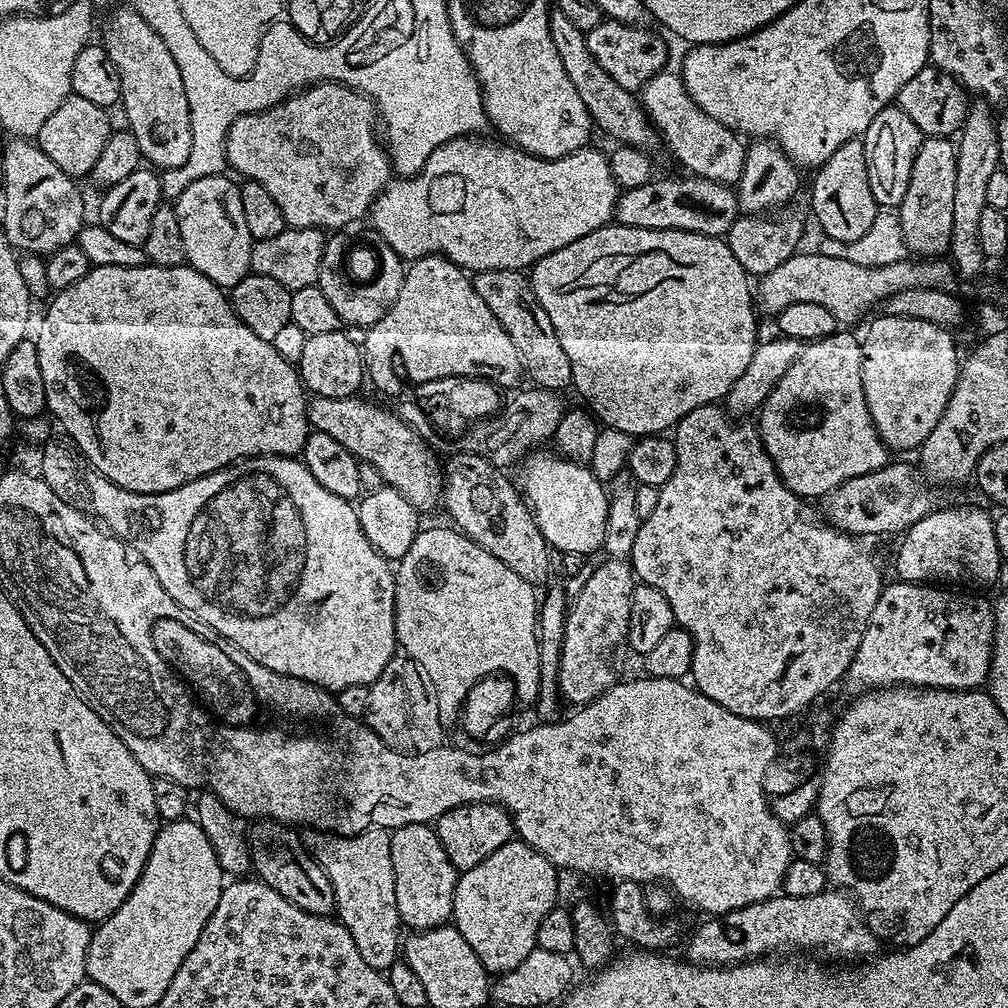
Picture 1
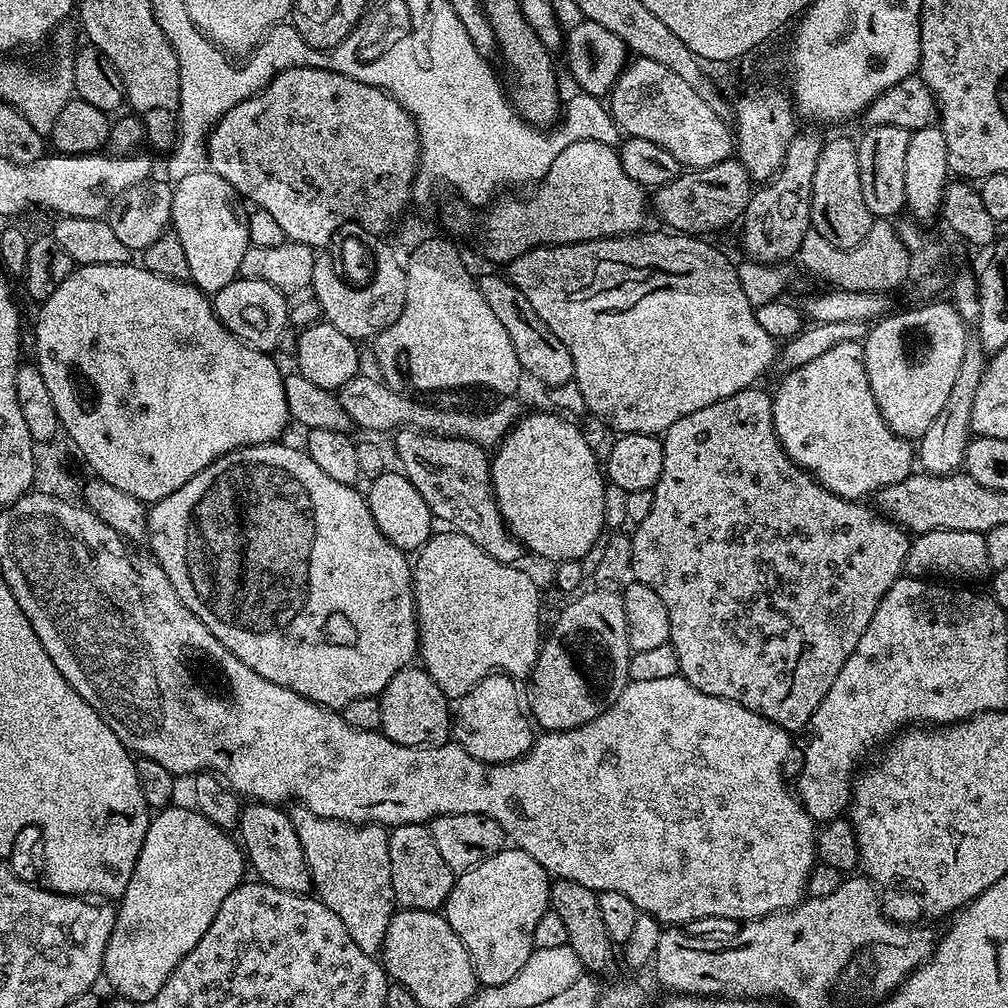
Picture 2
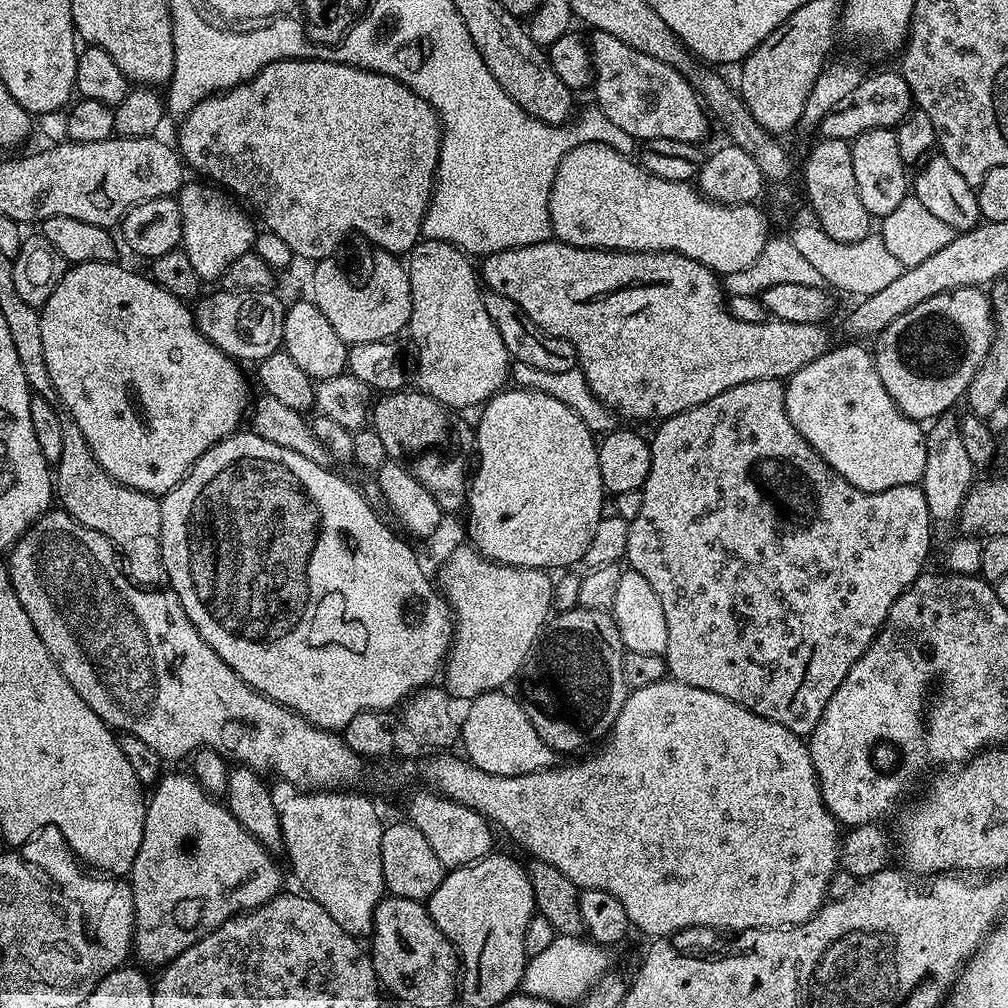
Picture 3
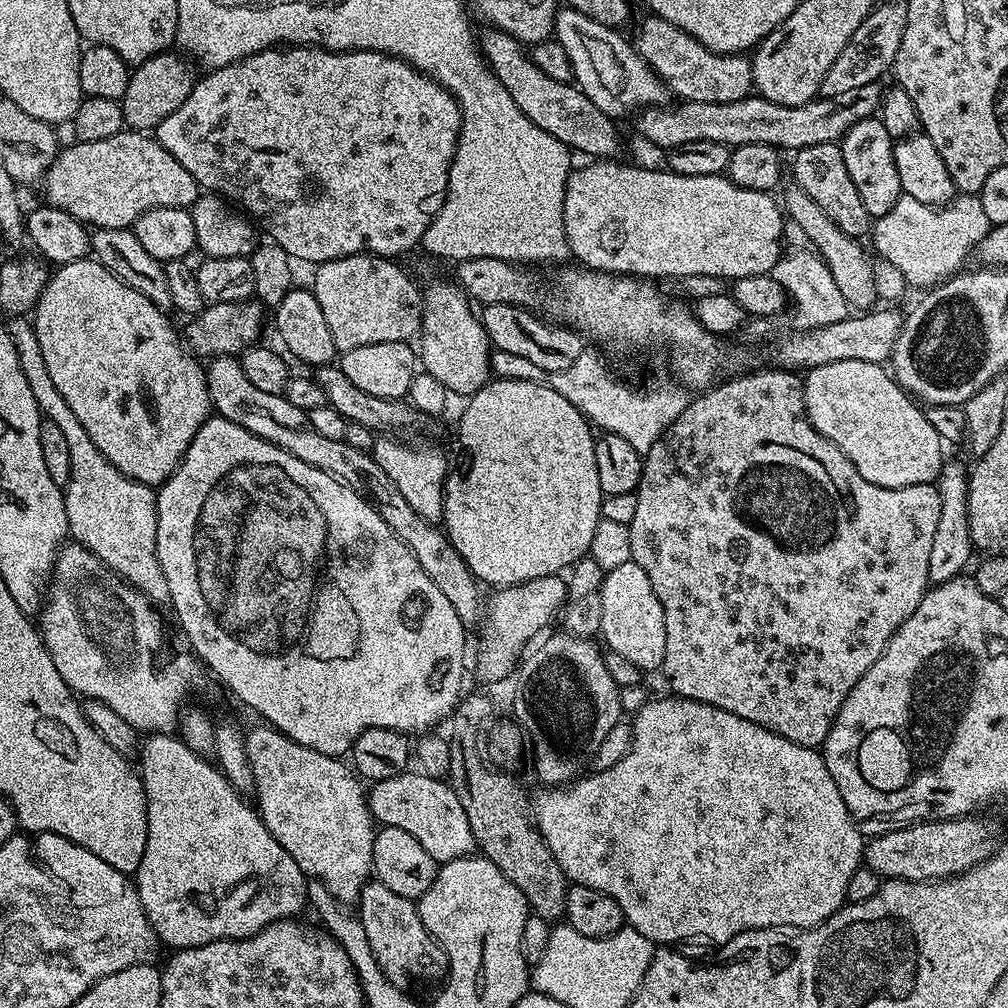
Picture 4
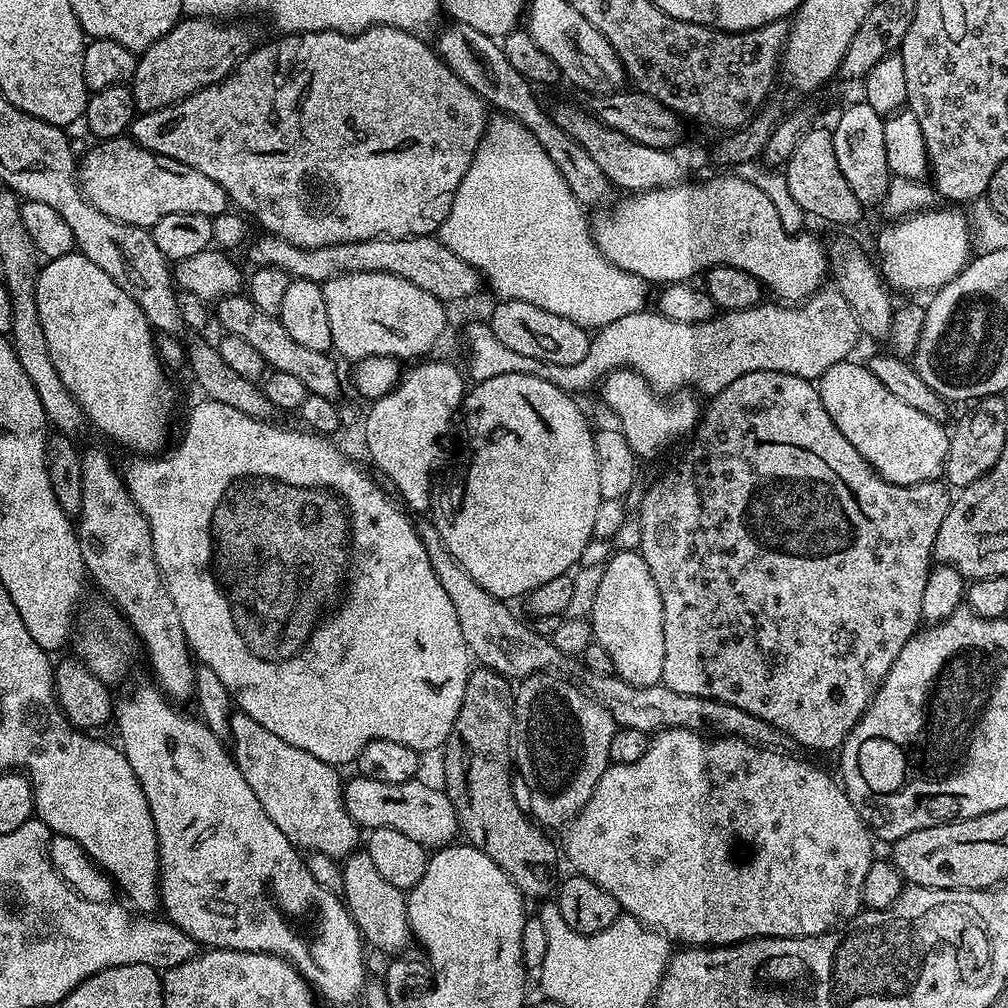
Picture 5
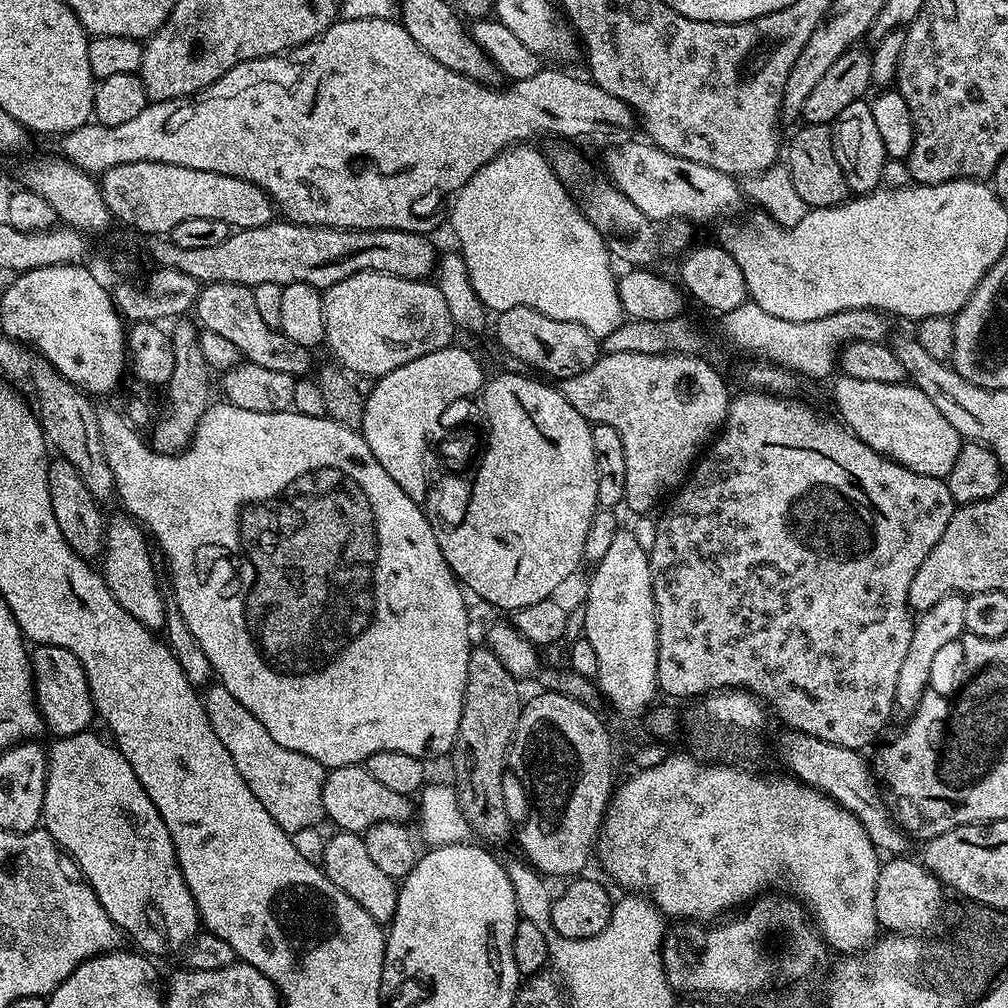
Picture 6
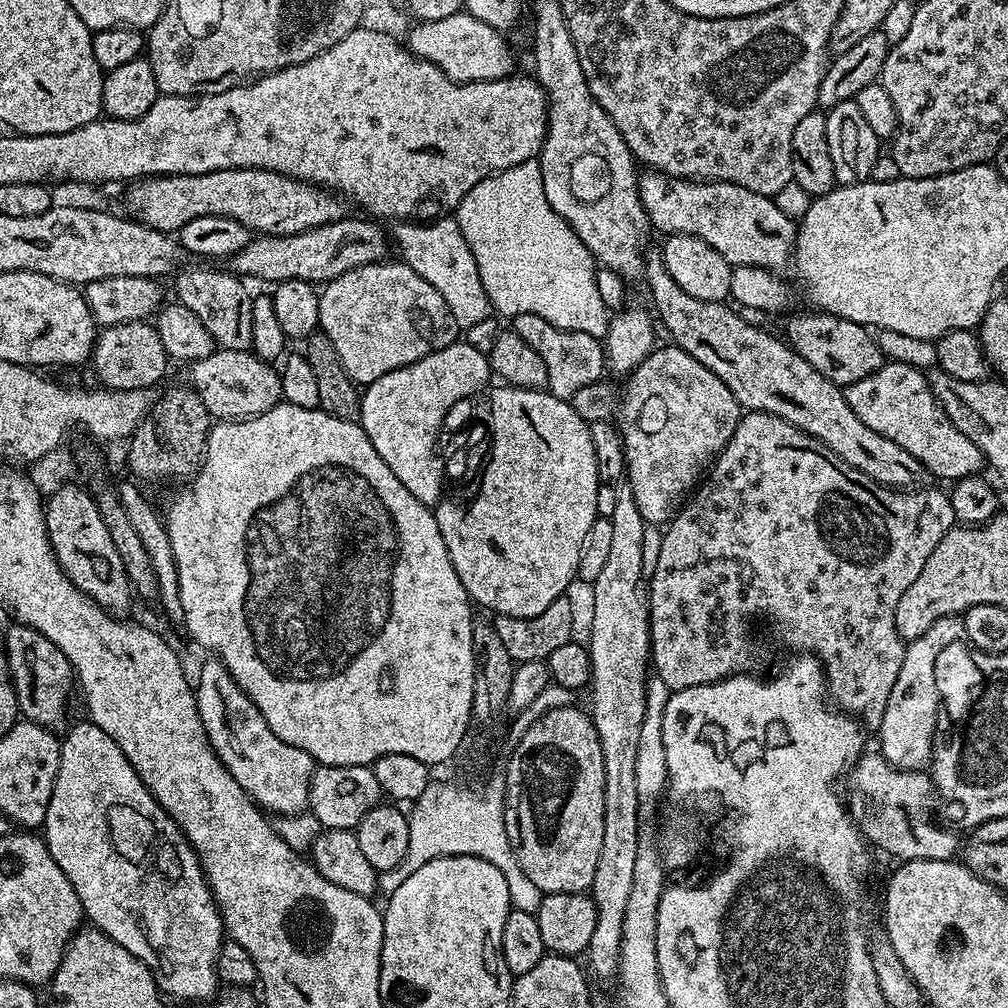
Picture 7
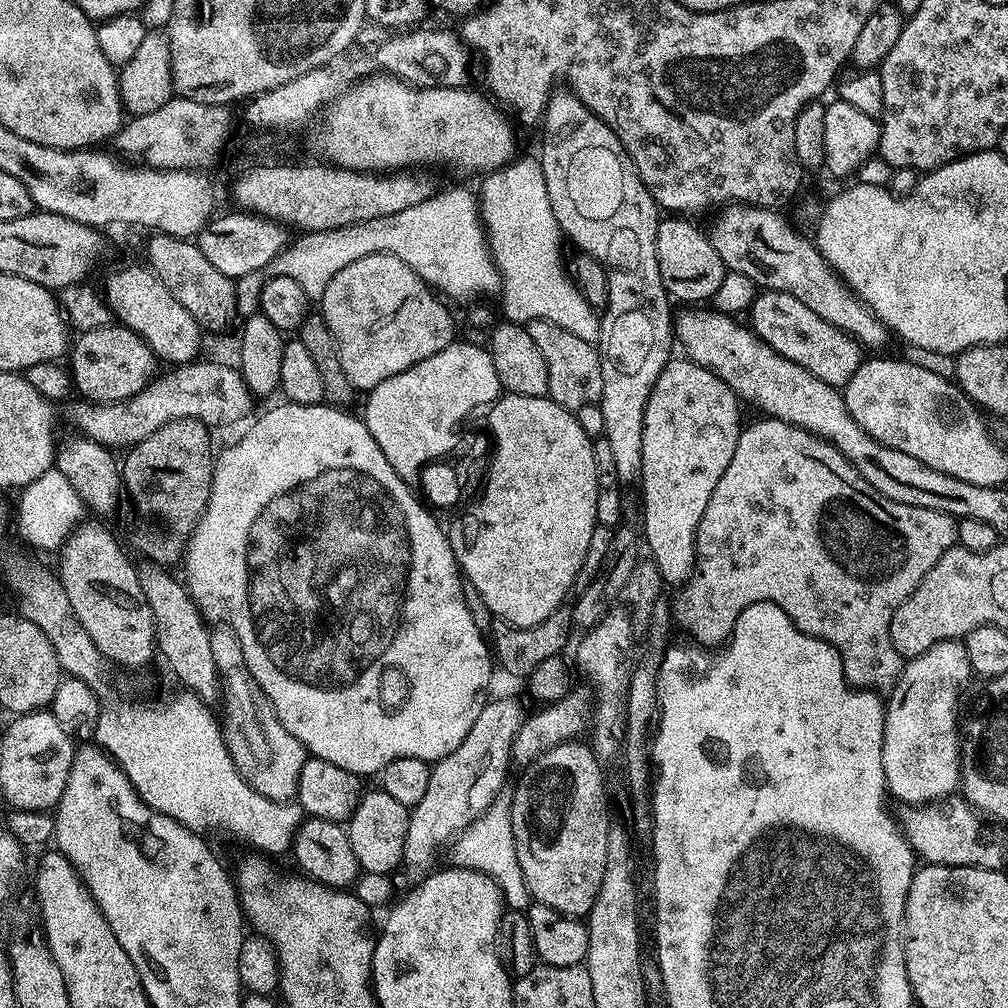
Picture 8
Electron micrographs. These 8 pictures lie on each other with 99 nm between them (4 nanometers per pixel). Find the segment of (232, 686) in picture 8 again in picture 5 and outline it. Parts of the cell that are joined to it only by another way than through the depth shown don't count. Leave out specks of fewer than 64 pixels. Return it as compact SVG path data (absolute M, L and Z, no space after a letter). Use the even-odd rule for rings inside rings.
M233 711L231 718L228 736L232 759L238 770L242 770L242 778L246 778L258 802L262 802L262 810L270 814L270 822L305 853L321 852L343 858L357 851L359 844L356 843L359 840L361 843L362 832L344 805L344 784L336 773L339 771L322 762L322 758L314 758L314 754L282 742L282 738L270 734L266 726L258 726L245 712Z

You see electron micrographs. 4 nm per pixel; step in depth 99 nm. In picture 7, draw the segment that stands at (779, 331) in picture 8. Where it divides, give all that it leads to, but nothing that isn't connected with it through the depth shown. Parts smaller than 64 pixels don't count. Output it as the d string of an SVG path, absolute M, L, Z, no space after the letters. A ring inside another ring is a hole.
M807 311L801 316L790 317L783 335L787 344L806 358L806 362L810 362L818 374L826 374L830 382L847 386L874 374L884 365L886 359L877 344L877 337L865 325L832 316L829 312Z

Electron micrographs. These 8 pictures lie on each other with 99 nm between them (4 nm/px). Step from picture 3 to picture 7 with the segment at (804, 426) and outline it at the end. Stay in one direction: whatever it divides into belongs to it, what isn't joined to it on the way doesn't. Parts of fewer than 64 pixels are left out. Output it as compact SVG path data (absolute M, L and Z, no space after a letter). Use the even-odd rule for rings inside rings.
M885 362L880 369L843 389L850 410L882 438L890 438L902 446L902 450L914 454L922 466L926 466L929 477L955 482L967 476L977 475L985 467L984 455L950 422L942 406L934 398L928 385L928 377L914 365Z

